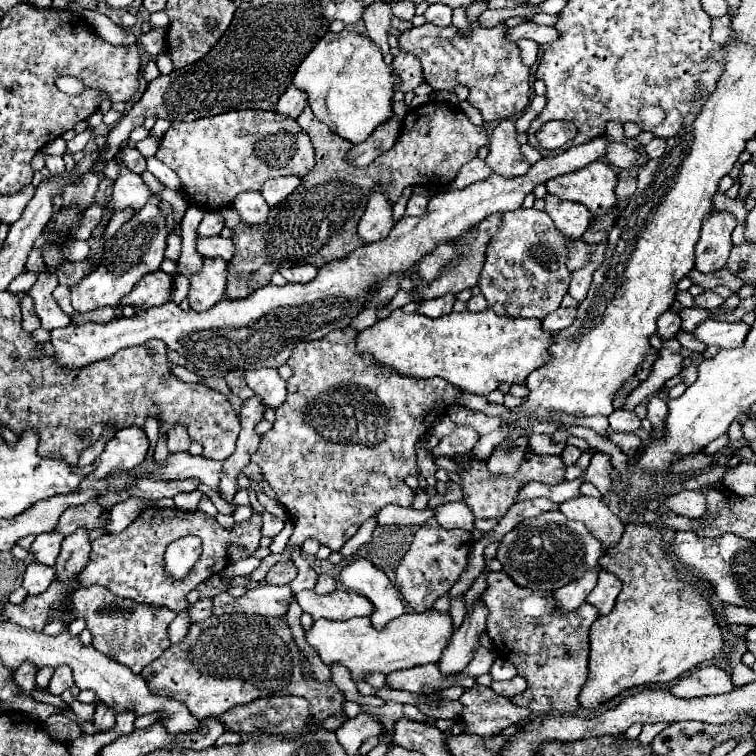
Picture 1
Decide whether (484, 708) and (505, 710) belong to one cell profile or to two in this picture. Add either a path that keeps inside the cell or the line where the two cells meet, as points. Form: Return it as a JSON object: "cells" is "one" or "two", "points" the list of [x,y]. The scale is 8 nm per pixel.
{"cells":"one","points":[[493,709]]}

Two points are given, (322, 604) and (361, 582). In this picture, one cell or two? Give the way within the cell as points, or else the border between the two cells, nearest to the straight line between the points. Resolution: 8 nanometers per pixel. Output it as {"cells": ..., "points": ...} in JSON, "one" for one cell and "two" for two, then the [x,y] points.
{"cells":"two","points":[[343,589],[354,591],[355,593],[365,596],[367,599],[369,599],[369,601],[373,604],[374,607],[373,613],[371,613],[369,616]]}

